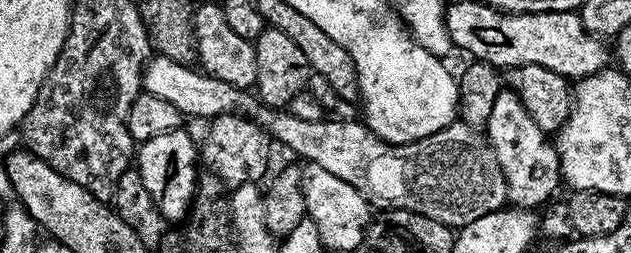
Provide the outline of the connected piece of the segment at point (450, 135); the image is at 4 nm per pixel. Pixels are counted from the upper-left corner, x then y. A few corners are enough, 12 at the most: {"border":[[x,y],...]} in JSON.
{"border":[[154,56],[144,92],[186,118],[249,117],[374,210],[460,227],[506,208],[488,136],[454,123],[392,145],[305,122]]}

